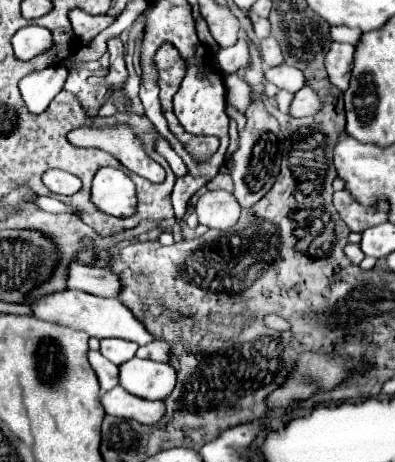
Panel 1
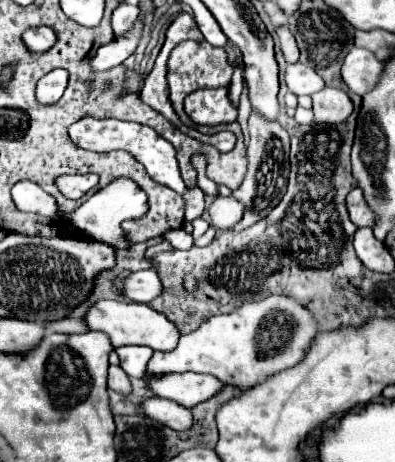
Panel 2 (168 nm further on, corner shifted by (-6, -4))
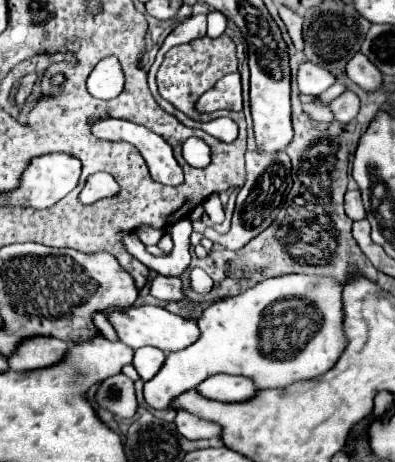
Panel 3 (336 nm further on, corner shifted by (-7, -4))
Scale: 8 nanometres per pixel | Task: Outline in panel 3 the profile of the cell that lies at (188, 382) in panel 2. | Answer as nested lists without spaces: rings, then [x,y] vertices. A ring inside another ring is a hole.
[[[227,374],[209,376],[209,380],[199,382],[195,390],[201,396],[207,396],[217,402],[241,402],[241,400],[249,400],[257,392],[251,380],[243,376],[227,376]]]

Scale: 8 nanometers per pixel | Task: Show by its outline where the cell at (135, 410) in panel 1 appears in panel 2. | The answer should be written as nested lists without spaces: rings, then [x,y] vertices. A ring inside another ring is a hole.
[[[152,398],[142,404],[142,410],[144,416],[150,416],[152,420],[158,420],[160,424],[166,424],[178,432],[184,432],[192,426],[192,412],[174,400]]]

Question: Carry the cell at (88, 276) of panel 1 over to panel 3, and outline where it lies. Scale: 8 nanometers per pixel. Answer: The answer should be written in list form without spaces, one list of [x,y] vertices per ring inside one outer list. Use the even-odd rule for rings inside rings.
[[[157,274],[153,278],[153,282],[149,284],[149,294],[157,300],[165,300],[165,302],[179,302],[183,300],[183,292],[181,292],[181,280],[173,278],[173,276],[161,276]]]

